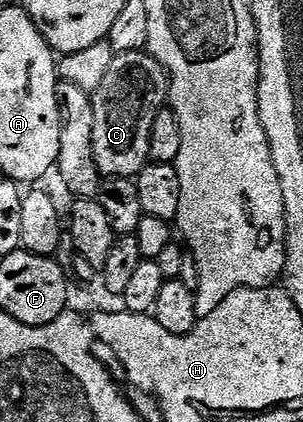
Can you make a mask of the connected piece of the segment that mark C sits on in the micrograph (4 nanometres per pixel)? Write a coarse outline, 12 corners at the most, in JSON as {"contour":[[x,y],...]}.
{"contour":[[147,51],[118,53],[94,106],[101,177],[150,163],[150,130],[170,100]]}

